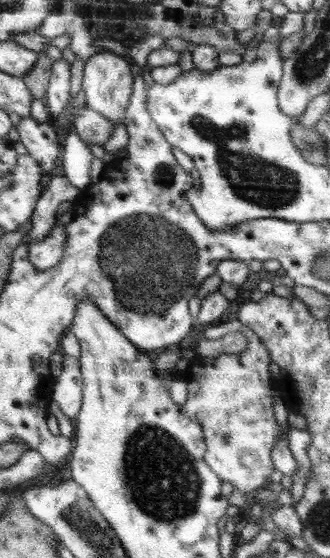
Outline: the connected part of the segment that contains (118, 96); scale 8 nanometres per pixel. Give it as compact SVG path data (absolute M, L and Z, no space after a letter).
M96 53L88 59L84 65L82 79L82 91L84 91L88 108L100 113L113 123L125 120L126 108L132 95L134 75L131 71L131 63L126 57L113 53Z

